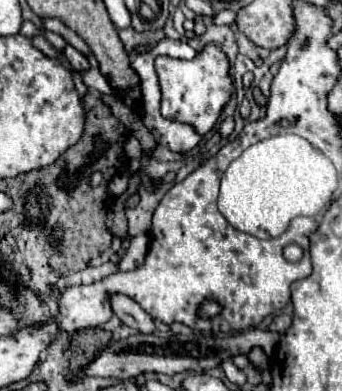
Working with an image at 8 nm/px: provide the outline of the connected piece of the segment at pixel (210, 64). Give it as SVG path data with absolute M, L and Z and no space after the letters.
M207 43L191 60L159 56L155 59L155 71L159 75L163 101L161 115L171 121L191 125L201 137L207 135L217 123L223 107L229 103L233 93L233 79L229 75L231 63L217 43Z

